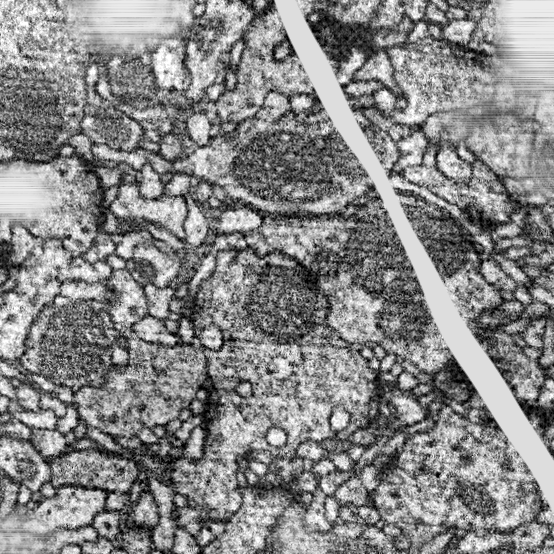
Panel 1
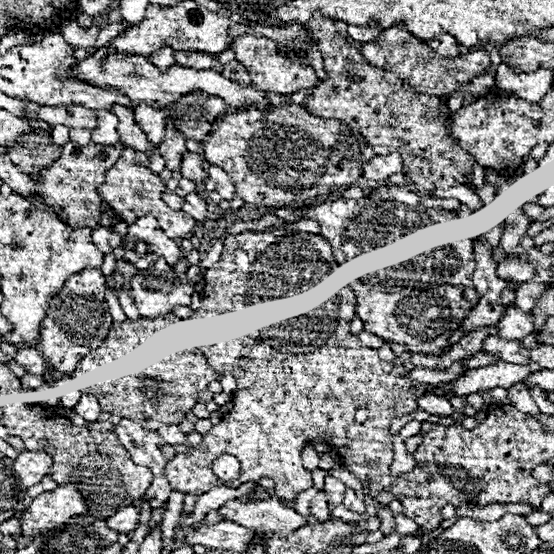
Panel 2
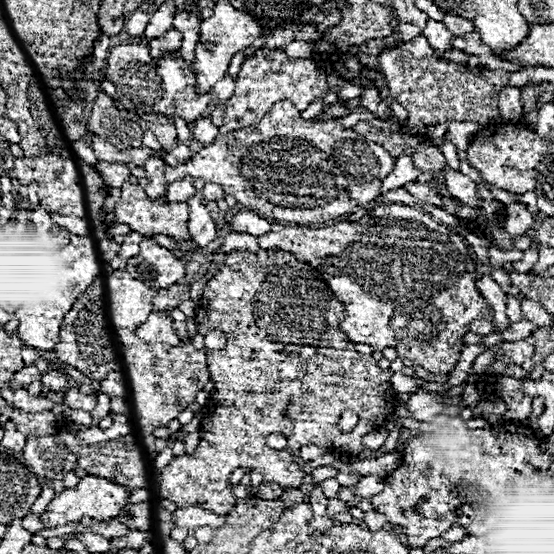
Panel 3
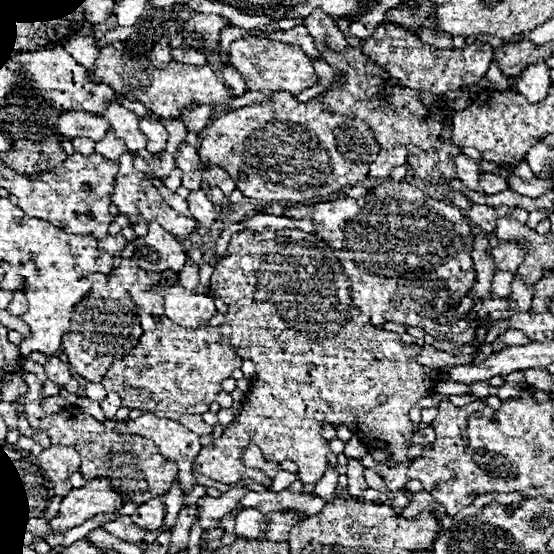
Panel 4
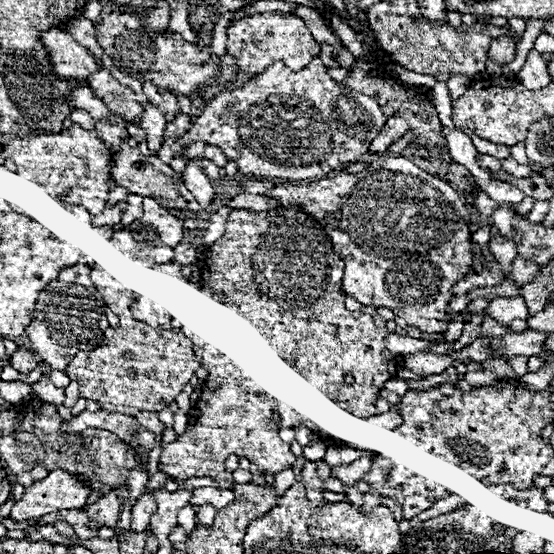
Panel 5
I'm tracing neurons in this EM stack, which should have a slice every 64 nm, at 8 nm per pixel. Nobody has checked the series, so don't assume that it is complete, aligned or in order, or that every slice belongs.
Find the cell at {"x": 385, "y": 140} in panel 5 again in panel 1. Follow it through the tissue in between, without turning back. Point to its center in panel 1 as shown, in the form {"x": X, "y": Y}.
{"x": 413, "y": 146}

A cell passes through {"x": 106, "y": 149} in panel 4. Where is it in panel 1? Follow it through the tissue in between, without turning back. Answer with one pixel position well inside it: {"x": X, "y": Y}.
{"x": 109, "y": 177}

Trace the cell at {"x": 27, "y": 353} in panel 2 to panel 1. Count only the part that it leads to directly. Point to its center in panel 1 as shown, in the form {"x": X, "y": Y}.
{"x": 29, "y": 399}

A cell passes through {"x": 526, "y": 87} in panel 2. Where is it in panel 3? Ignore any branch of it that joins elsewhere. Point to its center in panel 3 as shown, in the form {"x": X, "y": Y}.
{"x": 549, "y": 127}

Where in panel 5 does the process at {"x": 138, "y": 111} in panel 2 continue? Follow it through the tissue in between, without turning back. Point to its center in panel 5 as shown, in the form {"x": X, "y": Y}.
{"x": 154, "y": 122}

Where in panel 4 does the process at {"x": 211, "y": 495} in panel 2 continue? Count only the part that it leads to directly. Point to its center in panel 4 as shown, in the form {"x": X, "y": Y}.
{"x": 212, "y": 510}

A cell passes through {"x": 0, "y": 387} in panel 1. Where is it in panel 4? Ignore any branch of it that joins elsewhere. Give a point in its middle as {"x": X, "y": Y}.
{"x": 15, "y": 387}

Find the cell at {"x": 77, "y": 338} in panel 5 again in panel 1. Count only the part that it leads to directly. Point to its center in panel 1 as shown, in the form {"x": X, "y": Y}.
{"x": 71, "y": 341}

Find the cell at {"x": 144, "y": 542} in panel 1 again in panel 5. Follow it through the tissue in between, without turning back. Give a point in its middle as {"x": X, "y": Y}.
{"x": 133, "y": 544}

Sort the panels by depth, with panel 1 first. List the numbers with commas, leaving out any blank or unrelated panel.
1, 3, 5, 4, 2

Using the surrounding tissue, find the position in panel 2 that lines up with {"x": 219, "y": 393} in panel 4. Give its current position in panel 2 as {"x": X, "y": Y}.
{"x": 198, "y": 408}

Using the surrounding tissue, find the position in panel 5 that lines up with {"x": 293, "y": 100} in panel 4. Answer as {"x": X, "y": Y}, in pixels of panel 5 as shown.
{"x": 293, "y": 75}

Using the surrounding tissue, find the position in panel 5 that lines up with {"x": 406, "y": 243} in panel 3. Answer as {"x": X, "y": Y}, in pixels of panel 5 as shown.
{"x": 401, "y": 197}

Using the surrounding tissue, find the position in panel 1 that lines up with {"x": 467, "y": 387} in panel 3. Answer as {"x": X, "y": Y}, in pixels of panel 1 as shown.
{"x": 457, "y": 381}

